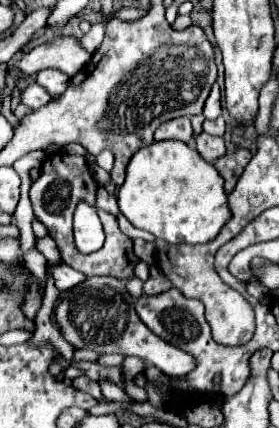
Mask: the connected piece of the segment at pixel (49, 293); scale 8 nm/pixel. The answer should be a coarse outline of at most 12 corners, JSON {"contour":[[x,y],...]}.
{"contour":[[47,272],[42,309],[36,315],[32,347],[52,345],[72,361],[72,347],[50,321],[54,301],[60,295]]}

